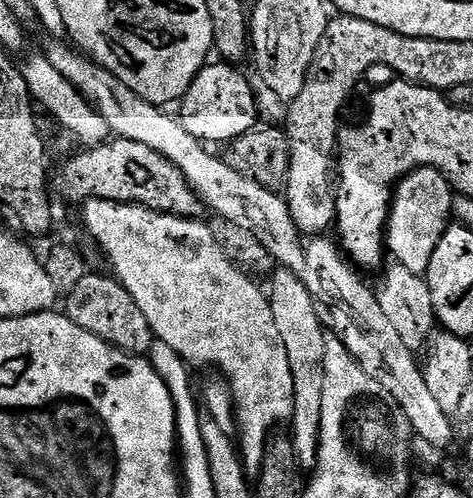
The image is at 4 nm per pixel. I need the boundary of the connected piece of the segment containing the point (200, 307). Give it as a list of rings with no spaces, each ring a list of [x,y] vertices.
[[[87,200],[81,211],[88,234],[99,240],[111,263],[110,271],[140,306],[152,327],[154,339],[169,342],[188,365],[216,364],[223,371],[221,376],[230,387],[235,410],[237,451],[243,458],[243,469],[248,477],[258,477],[269,437],[278,429],[275,428],[278,424],[286,425],[293,414],[293,370],[289,370],[289,354],[285,354],[281,334],[277,334],[273,322],[268,293],[264,289],[262,292],[242,267],[232,263],[202,219],[170,216],[136,204],[108,200]]]

